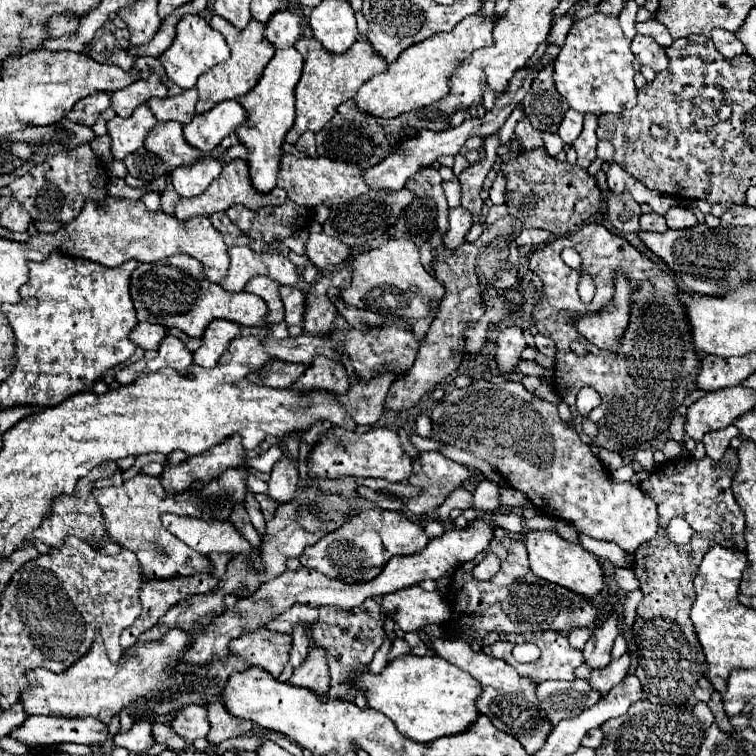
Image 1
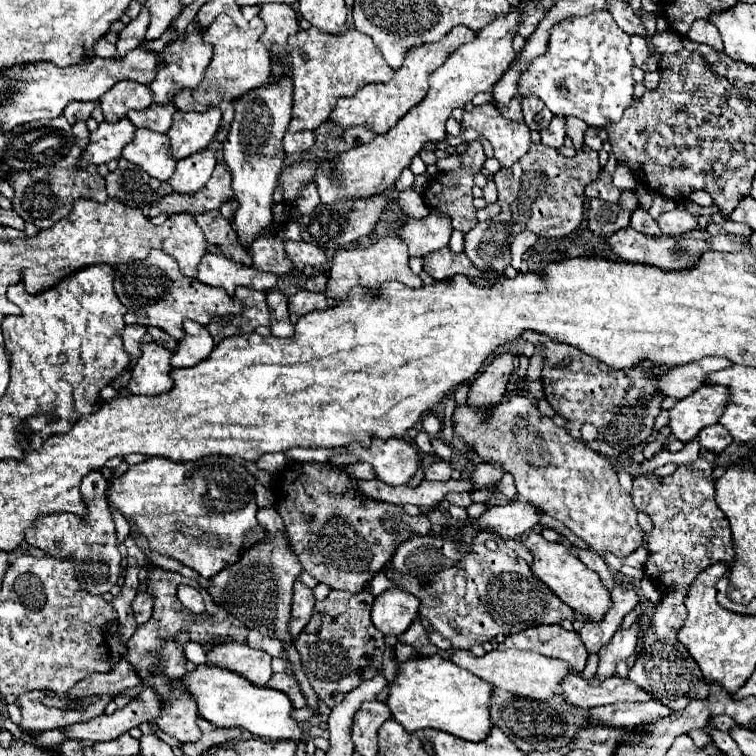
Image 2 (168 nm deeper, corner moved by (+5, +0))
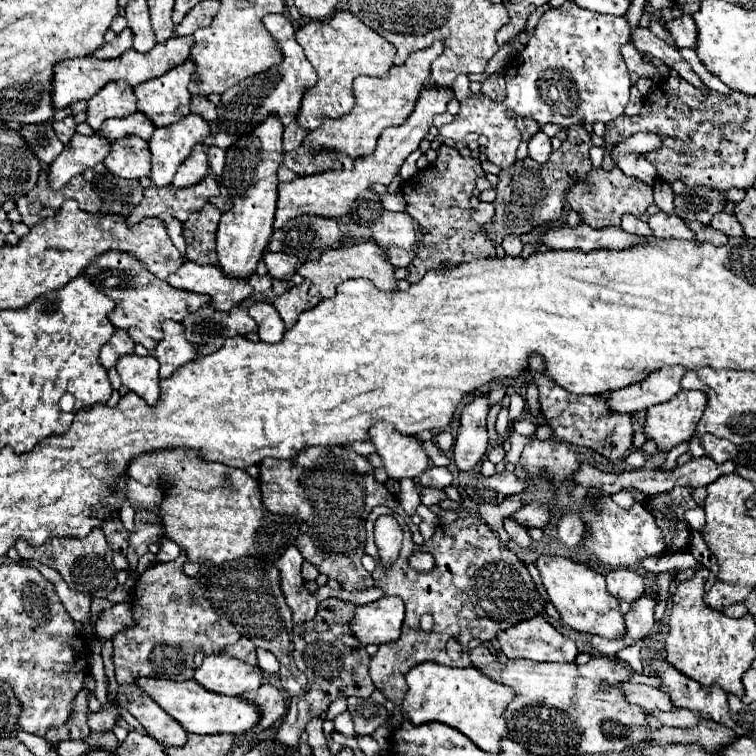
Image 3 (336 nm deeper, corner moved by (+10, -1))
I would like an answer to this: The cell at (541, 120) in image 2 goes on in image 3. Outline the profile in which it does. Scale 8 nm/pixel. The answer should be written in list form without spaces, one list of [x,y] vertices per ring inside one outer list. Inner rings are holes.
[[[518,118],[518,128],[520,128],[520,132],[522,132],[522,138],[524,140],[530,140],[538,130],[540,130],[540,124],[536,122],[536,120],[532,120],[532,118]]]

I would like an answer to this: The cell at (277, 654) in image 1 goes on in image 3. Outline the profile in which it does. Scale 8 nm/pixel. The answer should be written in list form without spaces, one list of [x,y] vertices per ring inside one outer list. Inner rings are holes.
[[[212,654],[206,656],[202,666],[196,670],[194,678],[206,688],[218,694],[240,696],[256,690],[264,684],[266,676],[260,666],[252,666],[248,662],[240,662],[228,654]]]

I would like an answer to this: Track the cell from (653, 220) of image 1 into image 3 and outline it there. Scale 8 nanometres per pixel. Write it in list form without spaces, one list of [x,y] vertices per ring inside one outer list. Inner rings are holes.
[[[624,214],[624,218],[622,218],[622,228],[624,228],[628,234],[652,236],[650,226],[648,226],[644,220],[640,220],[638,216],[632,216],[632,214]]]

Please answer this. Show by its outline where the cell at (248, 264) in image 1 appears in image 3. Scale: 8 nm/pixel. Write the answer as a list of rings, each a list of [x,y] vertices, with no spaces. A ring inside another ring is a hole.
[[[186,260],[184,266],[176,270],[176,274],[168,276],[168,284],[212,296],[210,304],[218,310],[230,310],[234,304],[240,304],[254,292],[246,278],[234,278],[224,274],[214,264],[196,264],[190,260]]]

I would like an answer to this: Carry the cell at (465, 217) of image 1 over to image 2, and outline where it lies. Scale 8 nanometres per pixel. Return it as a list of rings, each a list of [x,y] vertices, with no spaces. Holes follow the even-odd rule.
[[[431,211],[423,219],[407,219],[399,229],[399,237],[409,247],[409,257],[423,257],[431,251],[447,247],[451,231],[449,217]]]

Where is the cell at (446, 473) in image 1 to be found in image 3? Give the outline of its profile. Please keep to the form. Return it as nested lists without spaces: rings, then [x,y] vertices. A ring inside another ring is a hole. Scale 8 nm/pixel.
[[[432,466],[432,468],[428,468],[428,470],[420,476],[420,484],[442,490],[442,488],[446,488],[446,486],[452,484],[452,474],[448,472],[448,468]]]

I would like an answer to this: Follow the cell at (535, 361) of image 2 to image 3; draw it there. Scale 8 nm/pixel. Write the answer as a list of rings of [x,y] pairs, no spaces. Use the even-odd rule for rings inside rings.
[[[514,392],[514,394],[510,396],[510,422],[514,422],[514,420],[520,418],[520,414],[524,412],[524,406],[526,406],[526,402],[524,402],[524,398],[520,396],[520,392]]]

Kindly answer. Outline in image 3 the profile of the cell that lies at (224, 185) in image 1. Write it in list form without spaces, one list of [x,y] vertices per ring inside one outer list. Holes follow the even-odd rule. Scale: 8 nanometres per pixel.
[[[206,176],[202,182],[190,186],[190,188],[156,188],[150,186],[144,190],[144,202],[136,206],[136,210],[130,212],[128,226],[138,224],[144,218],[160,216],[162,212],[178,218],[180,222],[188,220],[190,212],[202,210],[204,204],[220,194],[220,186],[212,176]]]

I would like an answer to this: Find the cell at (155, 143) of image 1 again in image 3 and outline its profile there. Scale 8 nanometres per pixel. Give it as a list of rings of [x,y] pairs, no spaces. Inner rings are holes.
[[[118,138],[104,160],[106,168],[120,178],[150,176],[150,148],[142,138]]]

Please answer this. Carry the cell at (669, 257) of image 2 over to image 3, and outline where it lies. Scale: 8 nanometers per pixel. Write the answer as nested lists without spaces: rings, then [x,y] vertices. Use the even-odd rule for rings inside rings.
[[[580,224],[576,228],[570,228],[570,226],[552,228],[542,234],[542,242],[548,248],[592,252],[592,250],[624,250],[624,248],[640,246],[646,242],[646,238],[632,236],[618,226],[596,230],[596,228],[590,228],[588,224]]]

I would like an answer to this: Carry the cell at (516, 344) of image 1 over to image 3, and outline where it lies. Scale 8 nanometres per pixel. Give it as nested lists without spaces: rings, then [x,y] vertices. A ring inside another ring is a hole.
[[[488,394],[474,396],[464,404],[460,414],[460,428],[454,440],[454,462],[458,470],[472,470],[488,452],[486,418],[490,412]]]

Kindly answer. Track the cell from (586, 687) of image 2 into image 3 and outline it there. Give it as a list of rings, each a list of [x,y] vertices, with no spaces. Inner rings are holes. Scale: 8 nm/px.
[[[624,682],[624,698],[628,698],[628,702],[642,706],[646,710],[672,710],[674,708],[670,704],[668,694],[660,692],[658,688],[644,686],[644,684]]]

